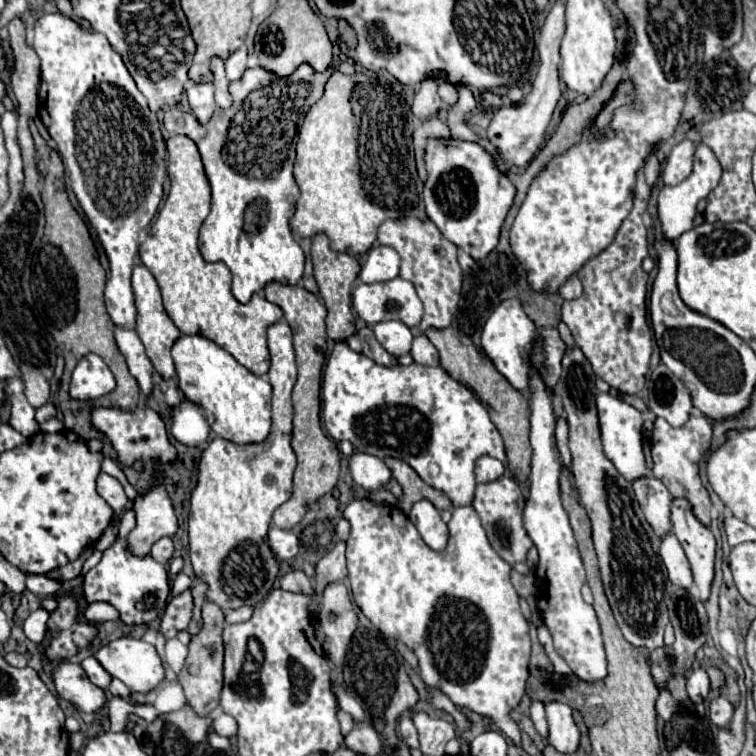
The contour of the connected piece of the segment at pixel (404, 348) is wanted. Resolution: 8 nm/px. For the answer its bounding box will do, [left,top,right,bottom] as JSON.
[374,321,414,365]

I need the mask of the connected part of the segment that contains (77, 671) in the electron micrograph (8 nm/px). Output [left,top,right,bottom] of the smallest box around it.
[52,661,106,713]

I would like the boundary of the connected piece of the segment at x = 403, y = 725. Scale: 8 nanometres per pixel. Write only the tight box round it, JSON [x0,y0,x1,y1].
[398,715,420,749]

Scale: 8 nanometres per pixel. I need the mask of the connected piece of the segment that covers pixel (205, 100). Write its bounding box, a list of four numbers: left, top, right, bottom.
[186,83,216,125]

